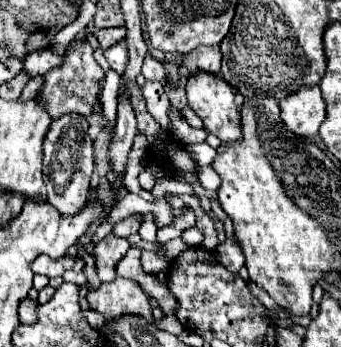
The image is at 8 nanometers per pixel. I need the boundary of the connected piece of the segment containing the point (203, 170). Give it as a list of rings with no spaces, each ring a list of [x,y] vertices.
[[[200,167],[200,169],[198,169],[198,179],[202,187],[206,190],[218,190],[220,177],[218,173],[214,173],[212,167]]]

